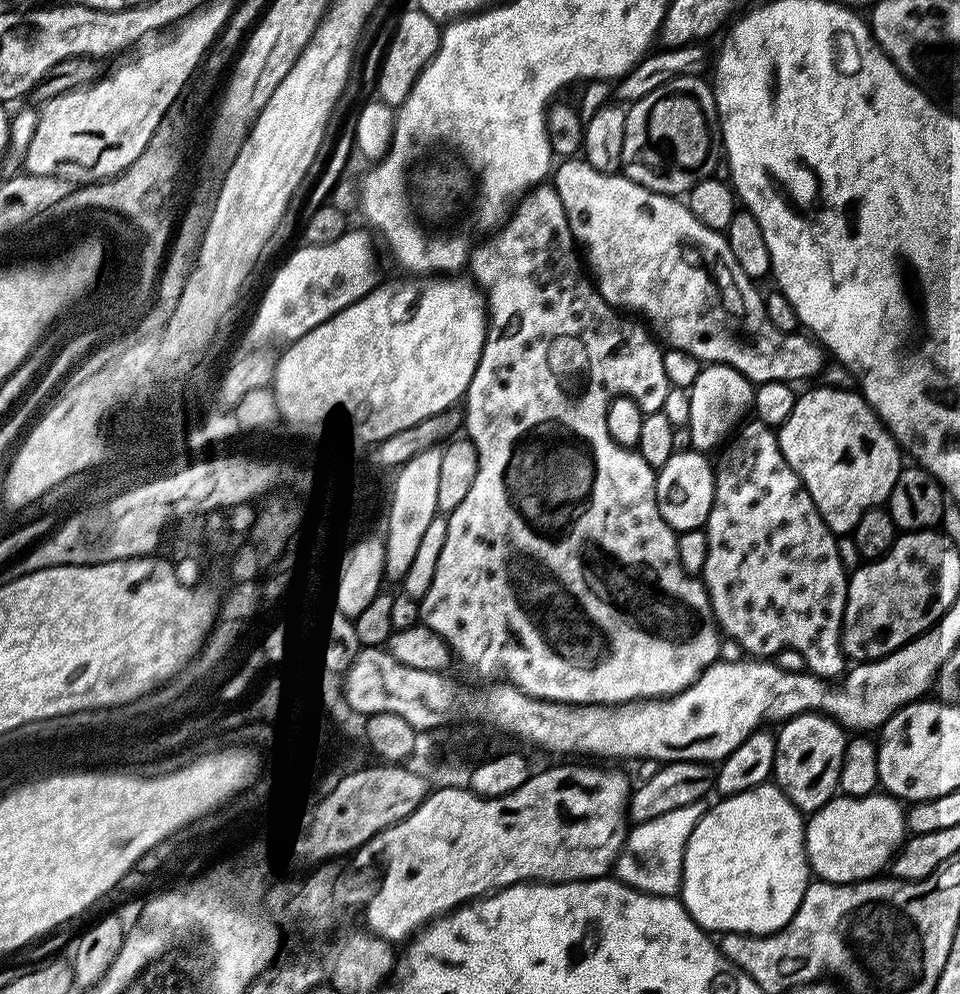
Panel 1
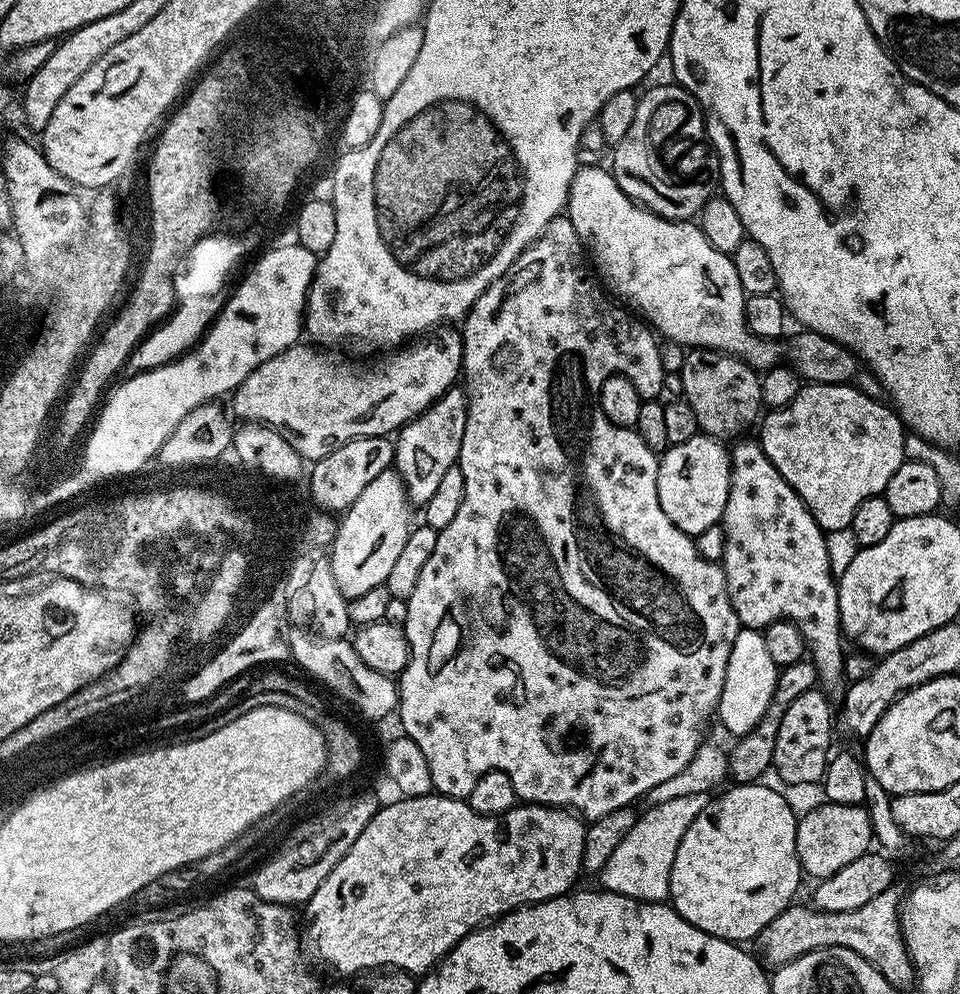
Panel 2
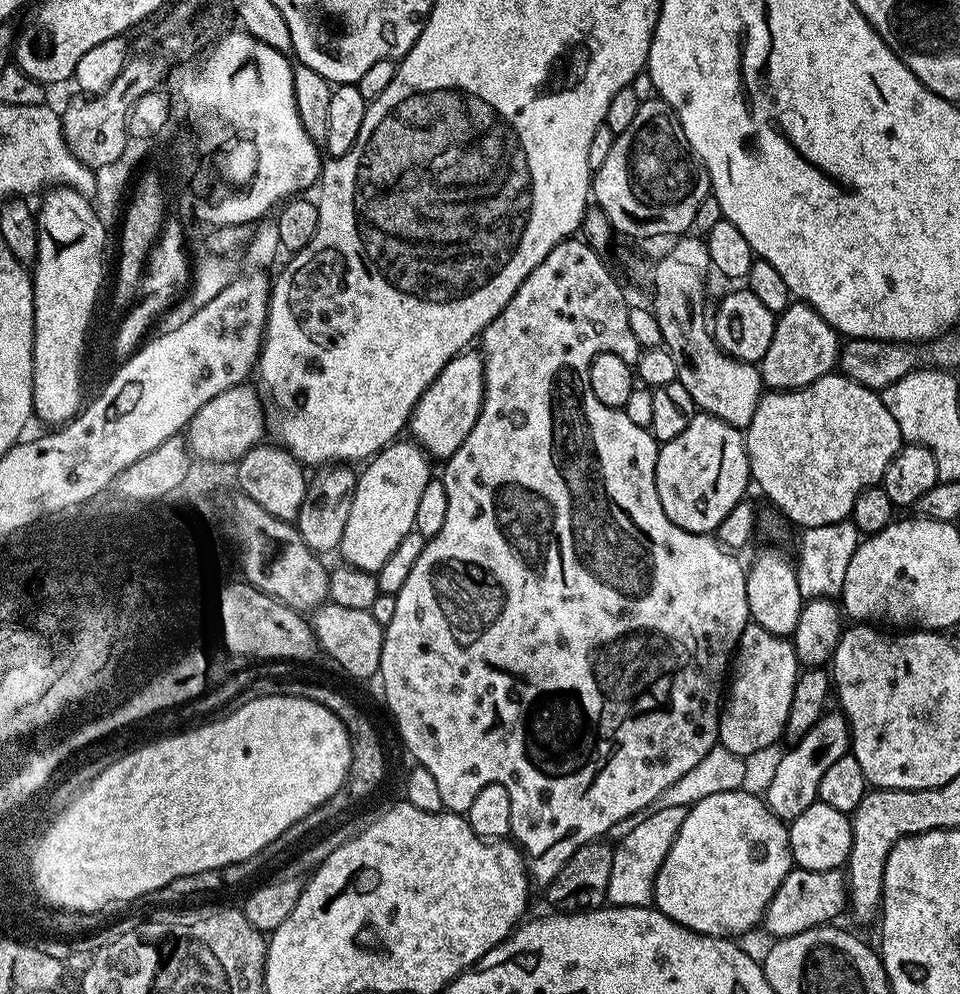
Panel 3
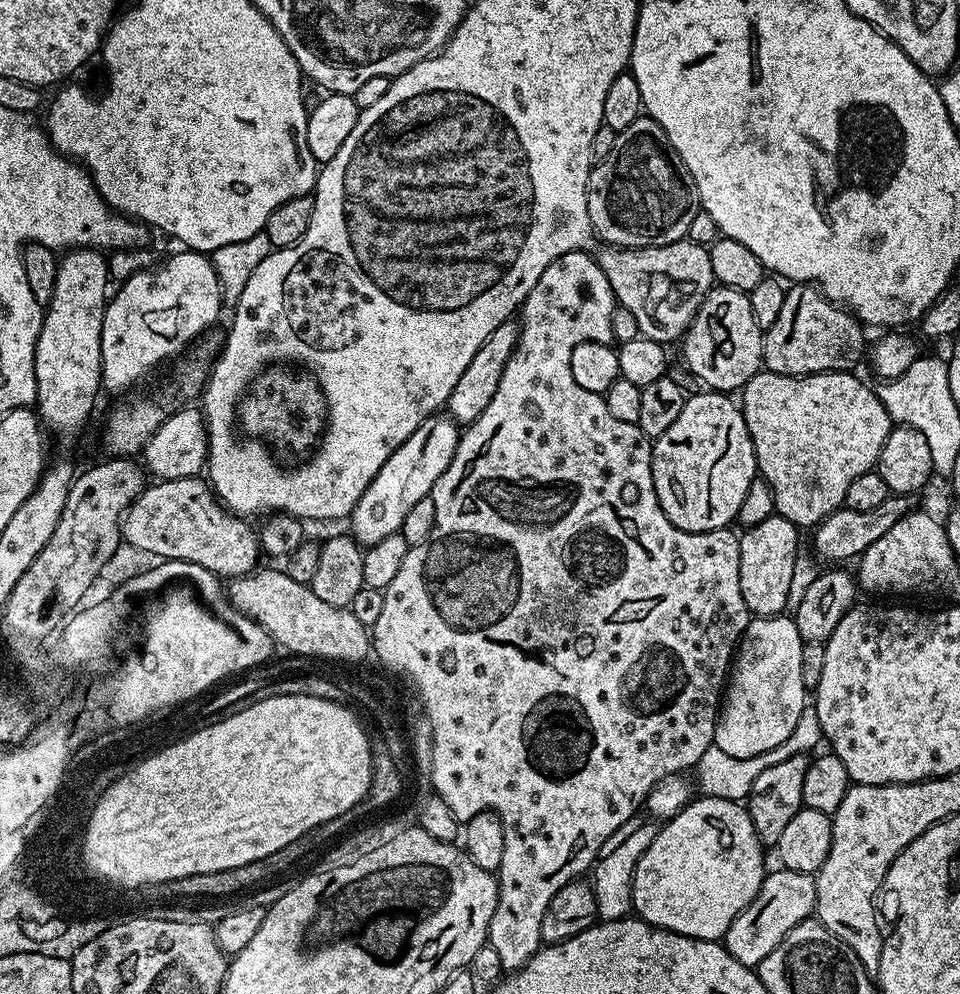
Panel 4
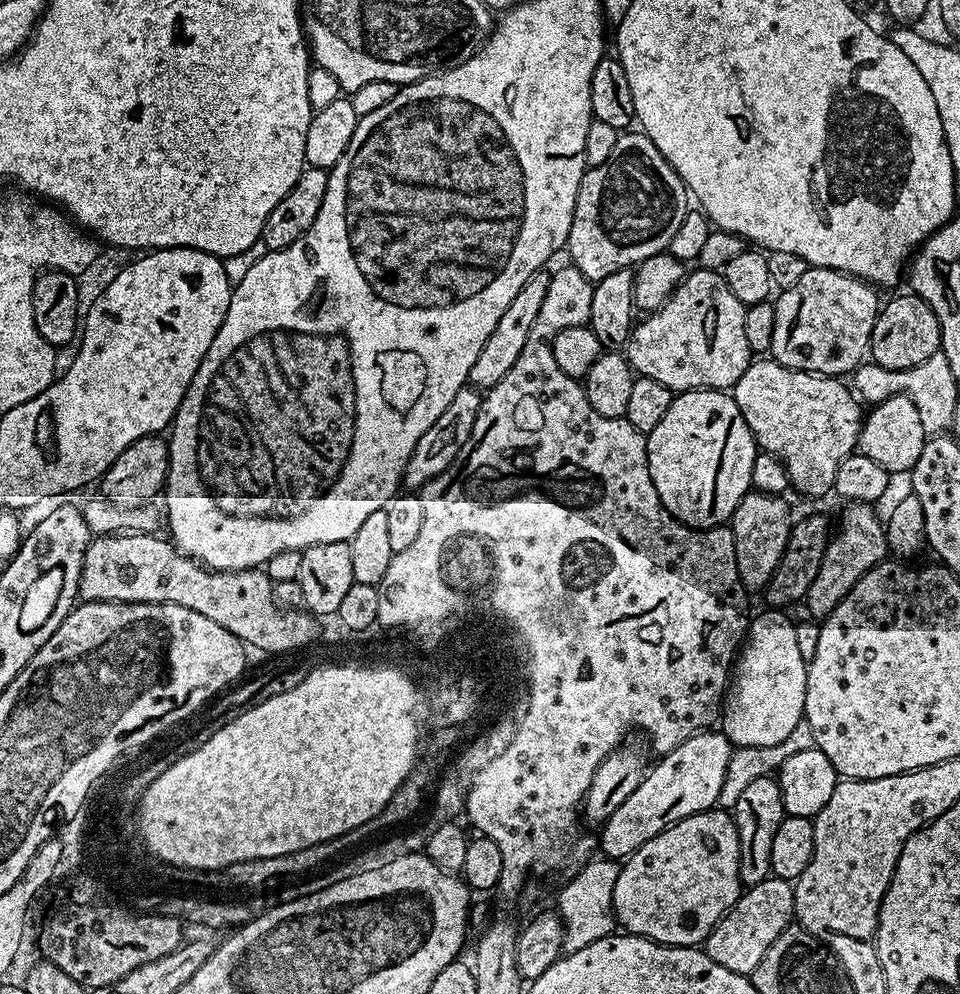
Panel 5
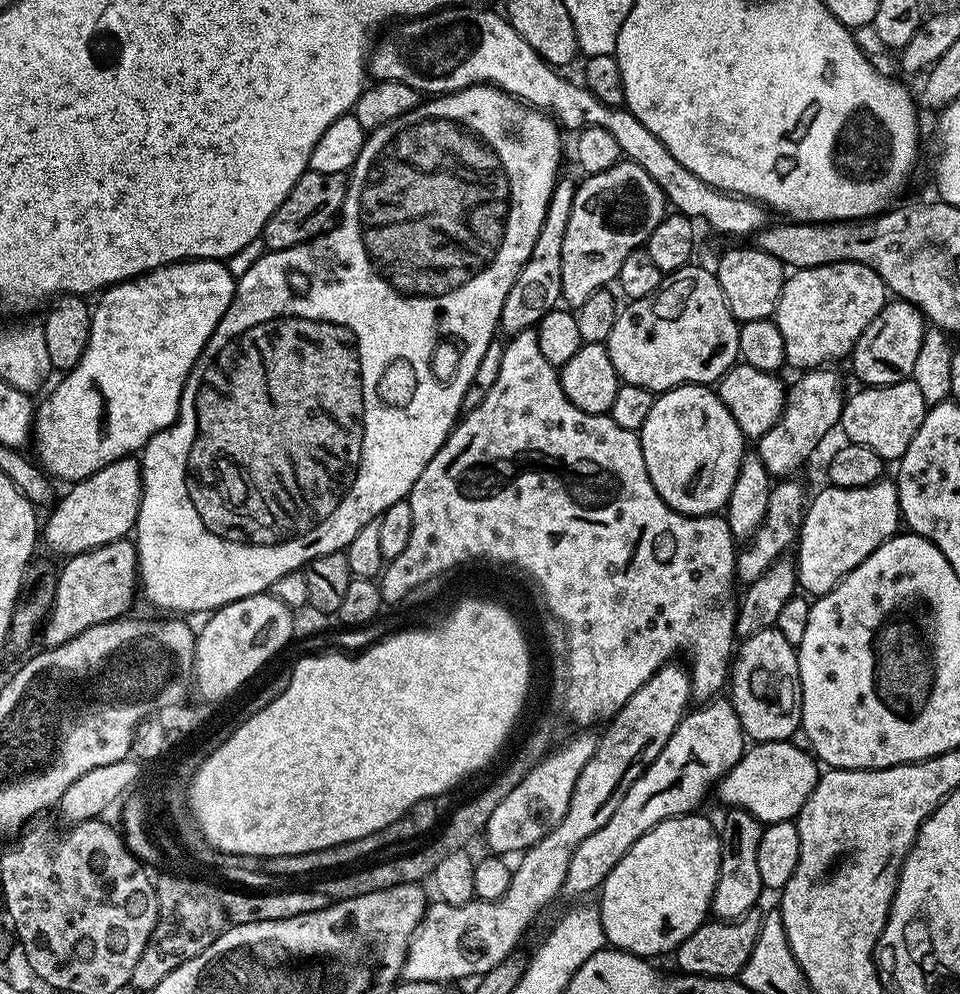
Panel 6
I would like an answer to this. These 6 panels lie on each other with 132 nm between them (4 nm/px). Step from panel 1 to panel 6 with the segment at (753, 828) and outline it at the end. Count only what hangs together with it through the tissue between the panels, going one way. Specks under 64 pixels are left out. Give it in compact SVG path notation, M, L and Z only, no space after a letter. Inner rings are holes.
M689 814L663 820L642 834L642 838L630 846L618 866L610 870L598 889L598 907L602 930L611 947L645 958L657 958L667 952L669 955L675 953L676 947L686 942L686 938L690 938L690 934L694 934L694 930L709 919L714 886L718 886L720 881L720 834L715 823L712 825L700 815Z

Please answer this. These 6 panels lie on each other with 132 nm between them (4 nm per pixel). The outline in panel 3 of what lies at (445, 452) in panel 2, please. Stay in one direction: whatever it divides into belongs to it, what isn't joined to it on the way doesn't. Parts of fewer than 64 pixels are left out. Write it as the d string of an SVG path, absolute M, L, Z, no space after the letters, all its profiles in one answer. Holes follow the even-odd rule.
M472 351L460 352L456 356L452 356L450 362L446 362L446 366L442 366L438 378L434 378L434 382L430 382L430 386L426 386L422 398L418 398L410 417L411 439L419 444L429 457L436 459L437 456L440 462L447 462L458 450L458 446L462 446L462 442L466 442L470 430L474 430L474 422L478 422L478 414L484 405L484 358L479 351Z

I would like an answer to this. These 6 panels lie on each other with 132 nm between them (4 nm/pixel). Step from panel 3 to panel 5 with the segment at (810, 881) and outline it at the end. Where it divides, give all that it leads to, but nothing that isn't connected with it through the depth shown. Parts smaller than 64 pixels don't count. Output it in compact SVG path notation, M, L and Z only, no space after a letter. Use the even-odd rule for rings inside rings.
M769 875L767 880L745 887L741 891L736 904L720 919L712 932L704 941L704 952L718 962L718 966L726 966L726 970L734 970L734 974L751 977L752 971L762 962L766 950L774 946L774 942L793 923L796 911L796 894L793 885L787 880Z

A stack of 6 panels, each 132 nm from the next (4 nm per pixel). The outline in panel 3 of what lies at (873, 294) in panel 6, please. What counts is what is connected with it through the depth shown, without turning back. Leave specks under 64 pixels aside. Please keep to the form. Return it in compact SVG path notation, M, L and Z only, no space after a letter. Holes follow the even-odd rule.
M803 302L789 304L784 312L777 315L774 338L770 338L770 347L766 349L764 357L758 361L763 387L778 392L790 392L798 388L805 388L806 385L812 384L818 378L829 375L837 367L841 347L841 337L830 326L830 322L826 322L826 318L822 318L822 314L818 314L809 304Z

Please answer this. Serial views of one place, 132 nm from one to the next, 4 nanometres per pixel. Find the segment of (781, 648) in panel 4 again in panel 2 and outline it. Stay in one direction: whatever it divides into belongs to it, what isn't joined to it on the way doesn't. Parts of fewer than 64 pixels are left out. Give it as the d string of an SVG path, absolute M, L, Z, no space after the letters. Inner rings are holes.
M741 627L740 633L734 638L734 646L730 646L730 662L726 662L726 682L722 686L718 709L720 724L732 738L744 736L754 730L758 722L762 722L774 698L779 677L780 668L766 650L763 631Z

